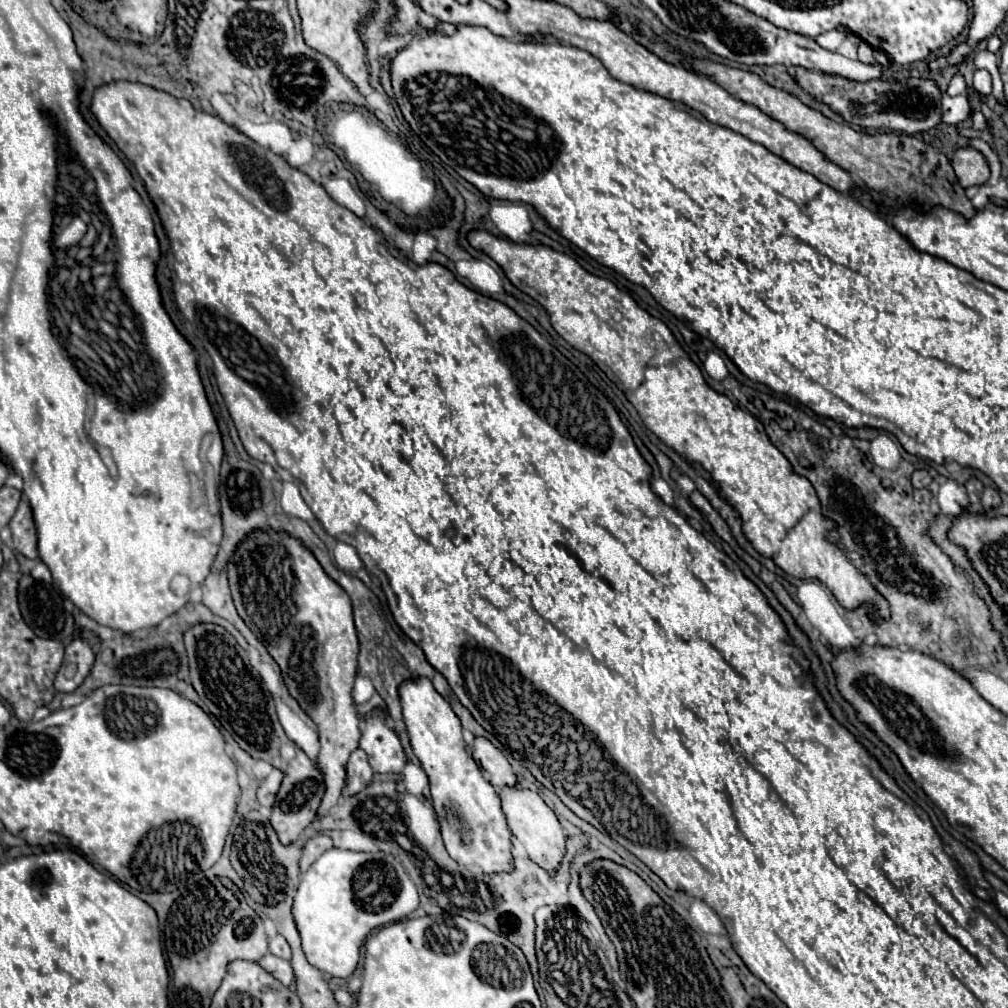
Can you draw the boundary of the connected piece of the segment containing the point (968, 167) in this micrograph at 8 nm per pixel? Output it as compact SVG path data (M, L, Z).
M971 147L957 149L951 159L951 165L955 169L955 175L957 175L961 187L983 185L983 183L987 183L987 179L991 175L985 155L977 149L971 149Z

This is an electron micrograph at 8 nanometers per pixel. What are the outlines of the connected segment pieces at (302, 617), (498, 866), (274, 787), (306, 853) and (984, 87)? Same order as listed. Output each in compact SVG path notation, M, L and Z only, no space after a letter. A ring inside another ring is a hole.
M259 531L249 535L249 539L231 557L229 587L239 617L245 621L245 625L255 633L255 637L265 645L269 655L279 665L289 695L317 725L321 749L315 767L319 767L325 781L325 795L317 811L317 819L321 819L325 813L329 813L331 807L337 805L341 797L345 785L347 759L351 757L351 751L359 747L359 737L361 737L357 711L351 699L353 683L357 677L359 641L357 641L357 629L353 625L349 595L343 591L343 587L339 587L333 579L327 577L327 573L321 569L313 553L307 551L297 539L291 539L285 533L259 533Z
M429 679L403 683L399 695L413 753L431 783L433 809L437 813L447 853L463 867L477 865L485 875L511 873L515 865L507 817L503 815L499 793L487 783L487 779L483 779L479 765L471 755L471 747L463 739L459 717L433 689Z
M273 769L269 773L269 777L259 785L259 791L257 791L257 799L263 807L271 809L273 807L273 801L275 801L275 795L279 791L279 785L281 785L281 779L283 779L283 773L279 769Z
M313 835L313 837L309 837L309 841L307 841L307 845L305 845L305 849L303 849L303 857L301 857L301 863L299 863L299 867L301 867L301 871L307 871L307 867L311 867L311 863L315 863L315 859L319 857L319 855L323 855L323 851L327 851L327 849L331 849L333 847L333 839L329 837L329 835Z
M985 69L975 71L975 75L973 75L973 87L975 87L977 93L989 95L991 93L991 75Z

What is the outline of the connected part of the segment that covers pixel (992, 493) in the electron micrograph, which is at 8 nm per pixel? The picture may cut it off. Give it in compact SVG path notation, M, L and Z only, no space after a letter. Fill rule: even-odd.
M985 487L985 489L983 489L983 495L981 495L981 505L983 505L983 509L995 509L999 503L1001 503L1001 497L999 497L997 489Z

